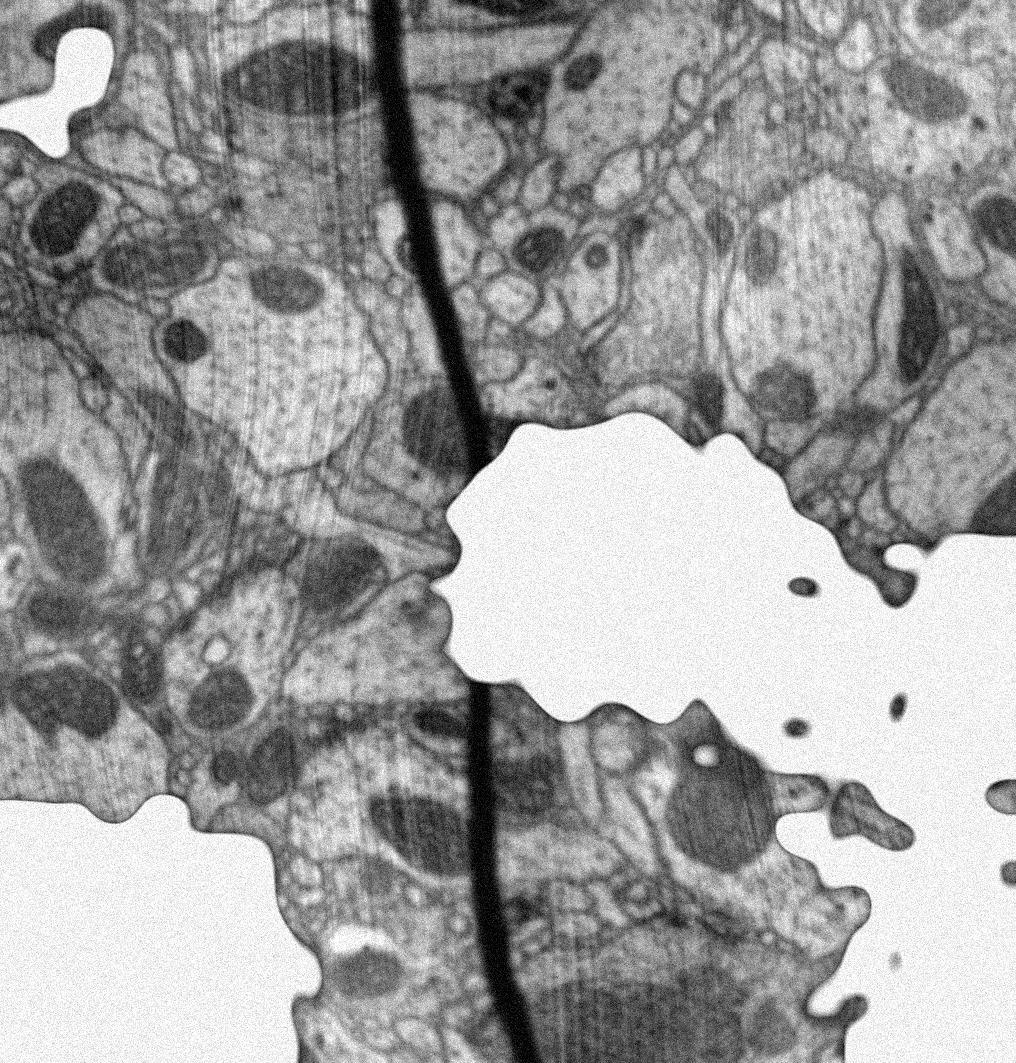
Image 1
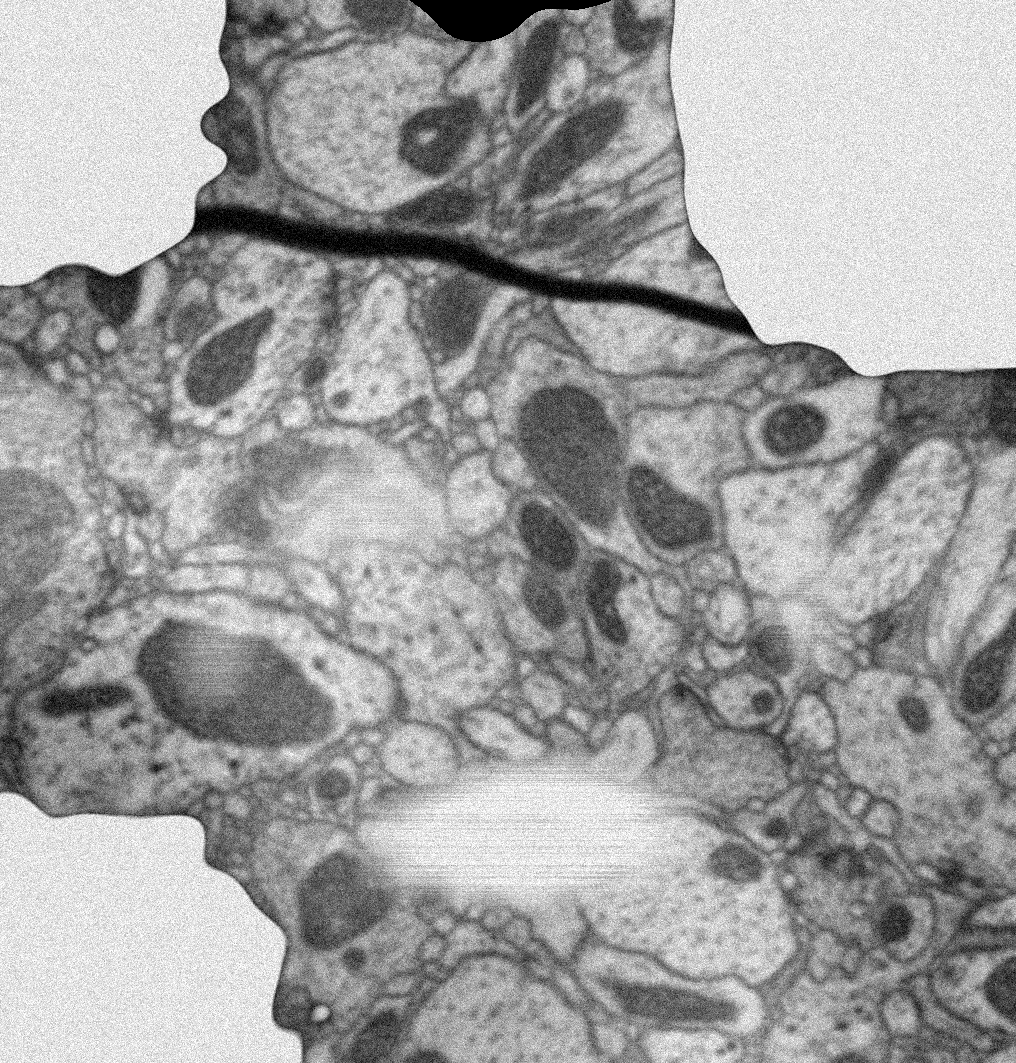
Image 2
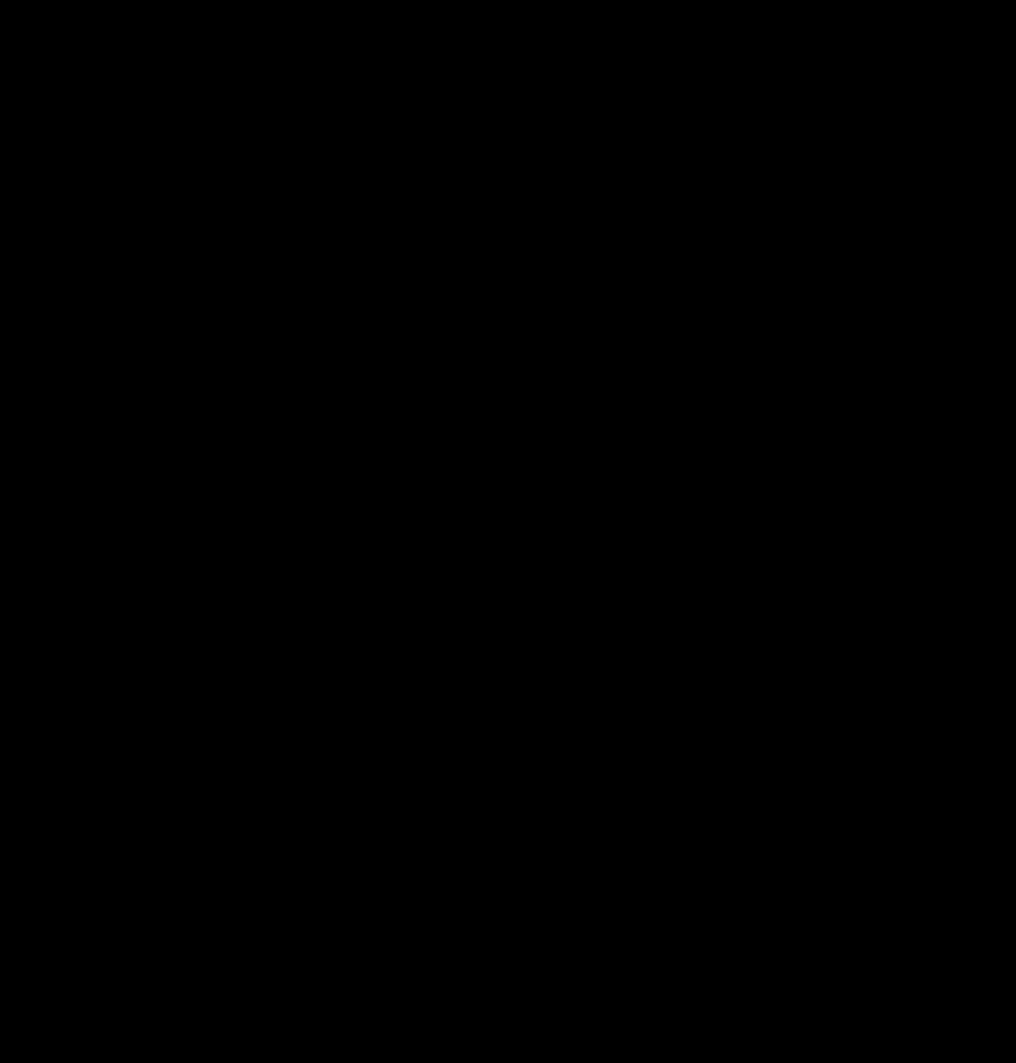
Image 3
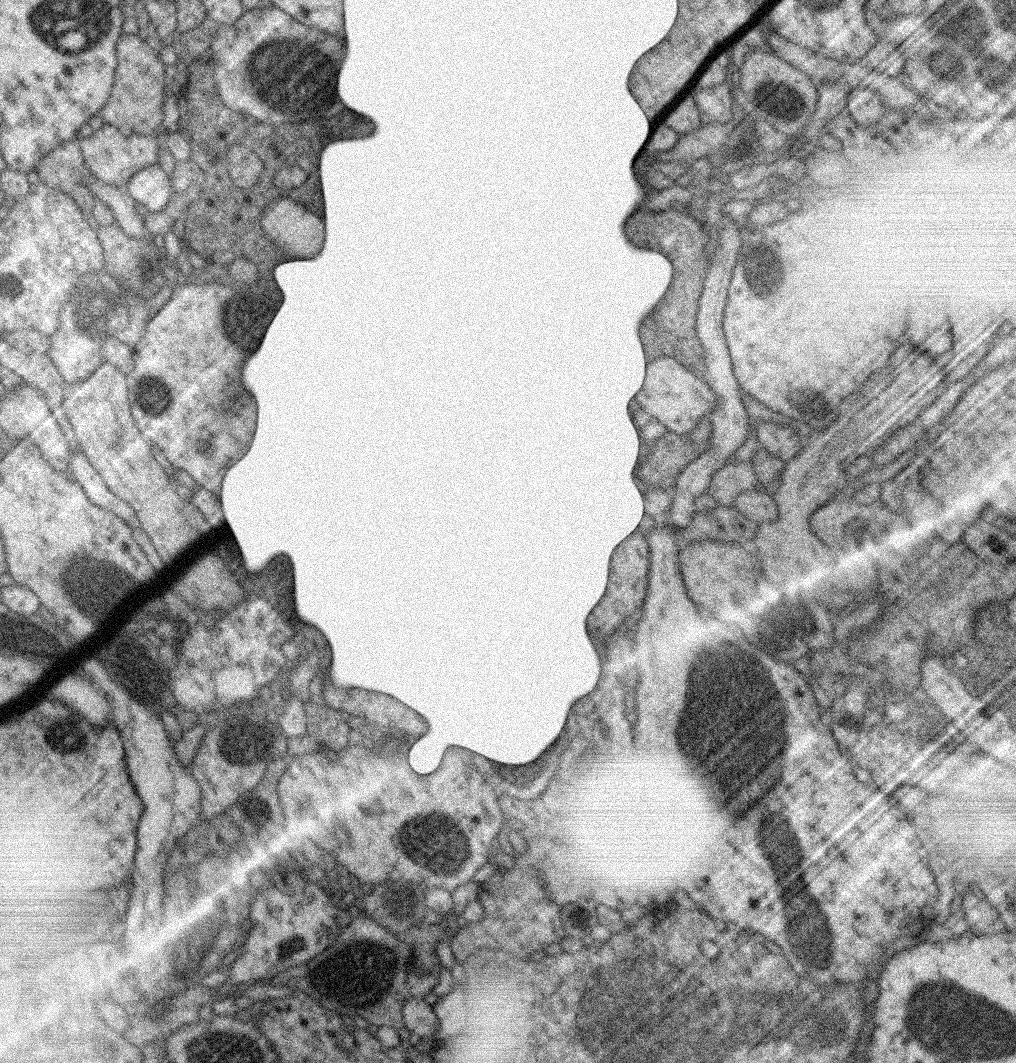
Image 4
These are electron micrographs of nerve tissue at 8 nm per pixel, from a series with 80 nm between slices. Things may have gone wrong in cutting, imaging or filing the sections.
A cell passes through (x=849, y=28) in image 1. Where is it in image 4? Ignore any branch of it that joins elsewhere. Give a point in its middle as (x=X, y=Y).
(x=865, y=107)

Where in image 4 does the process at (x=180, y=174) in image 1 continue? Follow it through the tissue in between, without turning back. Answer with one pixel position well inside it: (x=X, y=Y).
(x=151, y=188)

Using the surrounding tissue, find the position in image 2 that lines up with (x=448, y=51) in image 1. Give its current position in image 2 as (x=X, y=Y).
(x=970, y=590)

